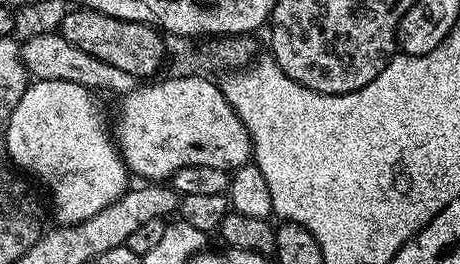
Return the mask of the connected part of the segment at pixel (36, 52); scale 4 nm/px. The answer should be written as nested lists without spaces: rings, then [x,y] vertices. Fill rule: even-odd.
[[[49,31],[39,34],[21,44],[21,61],[25,70],[34,81],[43,79],[62,79],[65,82],[75,82],[79,86],[90,88],[94,93],[115,92],[116,97],[126,96],[128,92],[138,87],[138,77],[127,74],[127,70],[119,70],[115,66],[107,66],[107,62],[99,62],[79,46],[71,46],[67,38],[63,38],[60,31]]]

